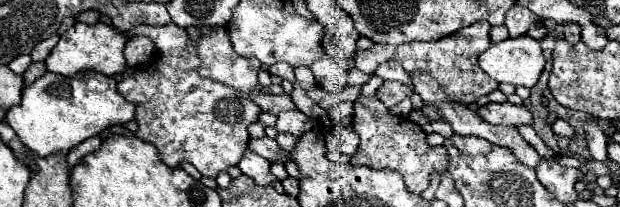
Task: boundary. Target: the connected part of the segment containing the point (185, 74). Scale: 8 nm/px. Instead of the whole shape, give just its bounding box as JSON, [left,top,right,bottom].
[118,22,260,178]

